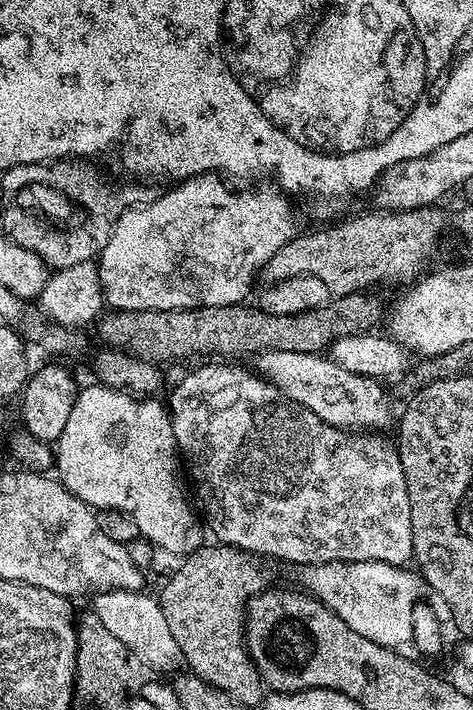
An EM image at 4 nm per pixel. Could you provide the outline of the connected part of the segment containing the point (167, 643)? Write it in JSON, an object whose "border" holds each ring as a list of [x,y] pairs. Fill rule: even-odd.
{"border":[[[103,589],[95,596],[92,611],[104,629],[118,642],[122,642],[129,650],[133,659],[148,670],[154,672],[158,664],[174,664],[181,659],[177,643],[174,642],[173,635],[170,634],[169,626],[166,623],[165,615],[162,614],[159,601],[152,595],[146,596],[144,592],[132,592],[124,589]]]}

